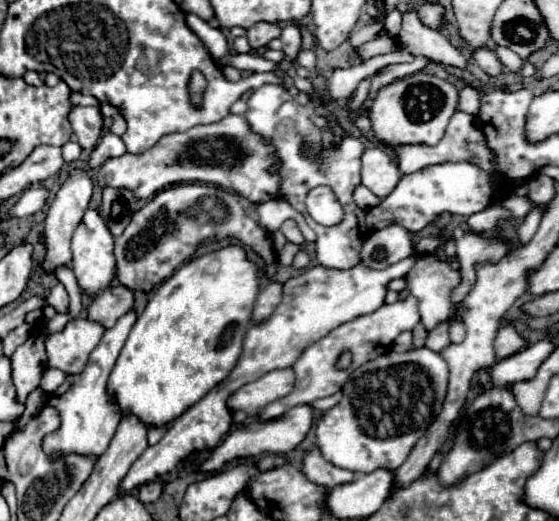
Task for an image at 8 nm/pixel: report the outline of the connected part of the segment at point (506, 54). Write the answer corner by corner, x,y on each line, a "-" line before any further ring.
497,47
497,57
499,57
499,61
509,69
509,71
521,71
521,67
523,67
523,59
515,53
515,51
511,51
511,49
507,49
507,47

